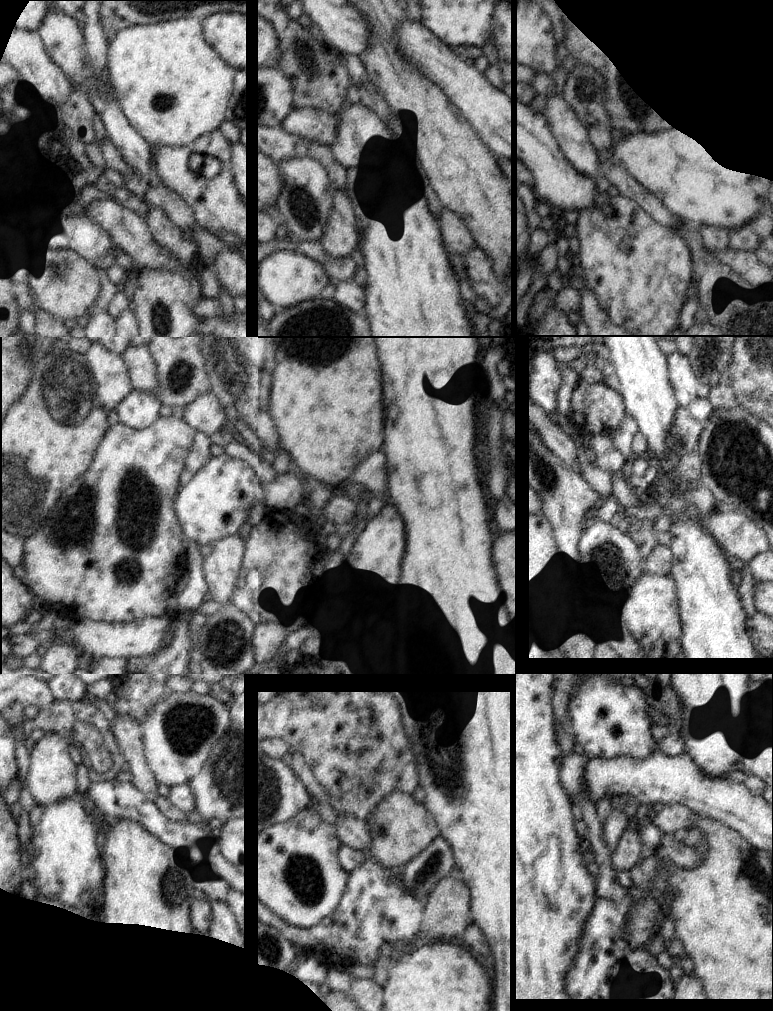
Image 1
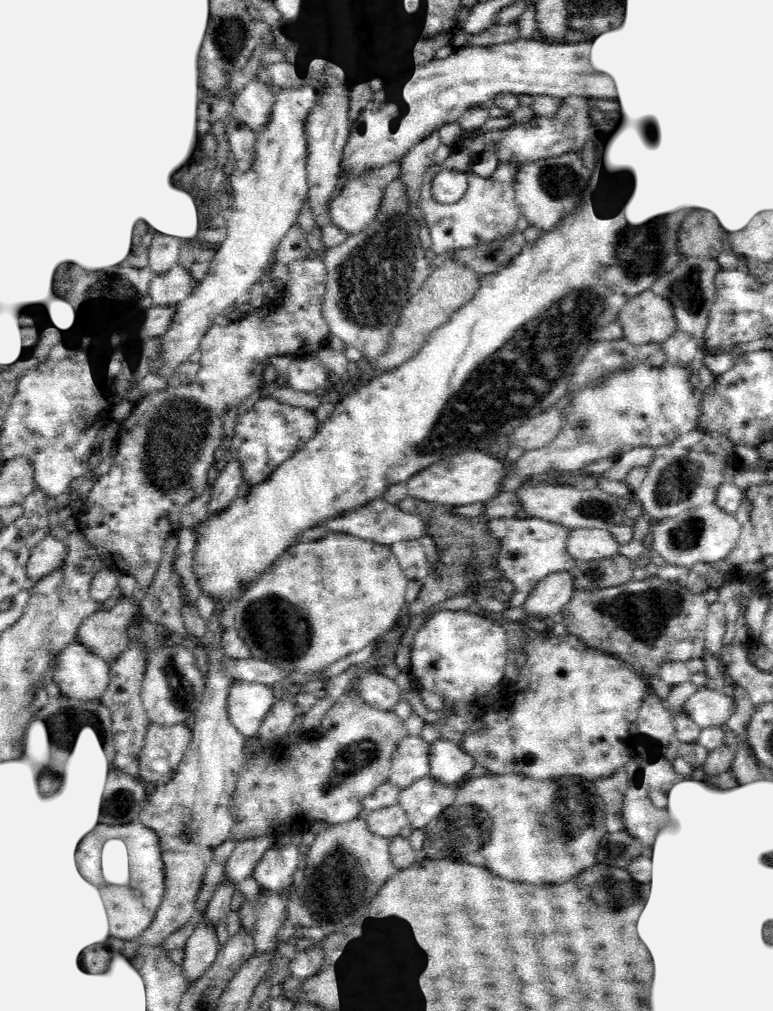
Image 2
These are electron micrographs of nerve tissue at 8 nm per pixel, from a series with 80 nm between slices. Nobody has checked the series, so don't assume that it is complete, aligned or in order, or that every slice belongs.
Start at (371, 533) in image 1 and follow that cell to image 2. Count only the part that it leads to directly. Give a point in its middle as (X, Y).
(472, 478)

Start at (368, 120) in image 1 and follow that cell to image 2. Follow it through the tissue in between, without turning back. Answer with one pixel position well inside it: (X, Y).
(80, 675)

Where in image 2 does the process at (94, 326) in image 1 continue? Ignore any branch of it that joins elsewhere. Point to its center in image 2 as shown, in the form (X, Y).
(389, 822)

